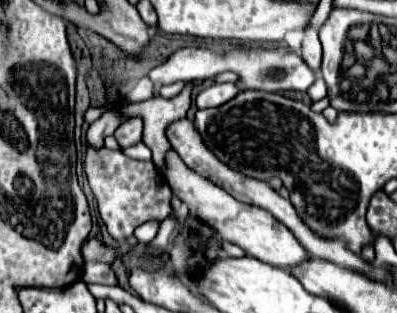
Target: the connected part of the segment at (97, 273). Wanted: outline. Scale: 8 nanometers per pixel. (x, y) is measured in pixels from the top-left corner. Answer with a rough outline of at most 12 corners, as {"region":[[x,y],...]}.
{"region":[[84,263],[86,283],[118,285],[114,271],[104,263]]}

